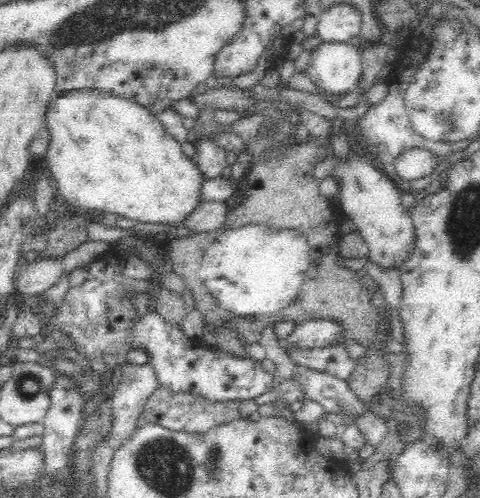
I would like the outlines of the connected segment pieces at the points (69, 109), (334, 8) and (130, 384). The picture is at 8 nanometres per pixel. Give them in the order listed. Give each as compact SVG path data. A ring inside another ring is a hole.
M82 89L72 90L70 93L65 93L63 97L56 97L48 108L46 114L45 124L50 128L50 146L46 152L45 158L48 168L48 173L51 179L56 180L58 186L58 194L66 204L72 204L84 210L100 210L105 213L120 214L122 218L133 220L134 224L164 224L164 226L181 227L192 214L196 212L196 208L202 204L202 192L204 180L206 179L204 173L200 171L197 161L194 162L192 158L188 158L182 150L180 141L176 140L164 128L164 125L151 113L146 107L134 101L126 100L125 98L118 98L112 94L107 94L102 90Z
M348 2L330 5L318 16L316 36L326 42L346 43L352 37L359 37L363 26L362 13Z
M124 363L121 372L122 376L114 386L114 396L109 399L109 438L116 448L132 438L138 418L144 415L147 398L159 386L152 366L148 364Z

